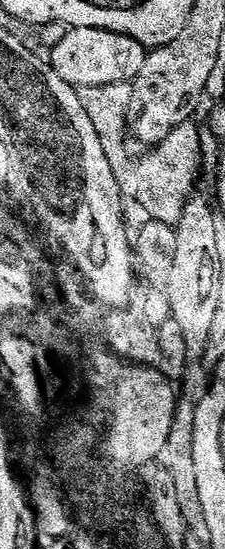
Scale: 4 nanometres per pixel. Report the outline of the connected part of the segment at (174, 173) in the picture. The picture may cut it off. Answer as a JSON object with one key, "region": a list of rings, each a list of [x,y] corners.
{"region":[[[119,82],[105,86],[81,86],[78,90],[82,108],[102,140],[106,158],[114,168],[114,176],[120,185],[120,192],[129,203],[137,202],[148,213],[153,222],[165,222],[175,226],[182,220],[188,199],[193,197],[196,181],[202,175],[202,140],[201,127],[195,121],[182,124],[172,137],[167,138],[161,146],[149,149],[139,158],[128,147],[130,142],[130,115],[128,105],[132,99],[132,83]]]}

